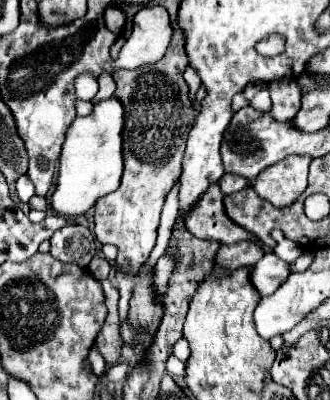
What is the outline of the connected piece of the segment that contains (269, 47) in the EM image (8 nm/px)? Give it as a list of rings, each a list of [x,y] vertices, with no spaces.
[[[269,36],[269,38],[265,38],[265,40],[261,40],[255,48],[257,48],[257,52],[259,54],[263,54],[263,56],[277,56],[277,54],[281,54],[283,52],[283,38],[281,36]]]

